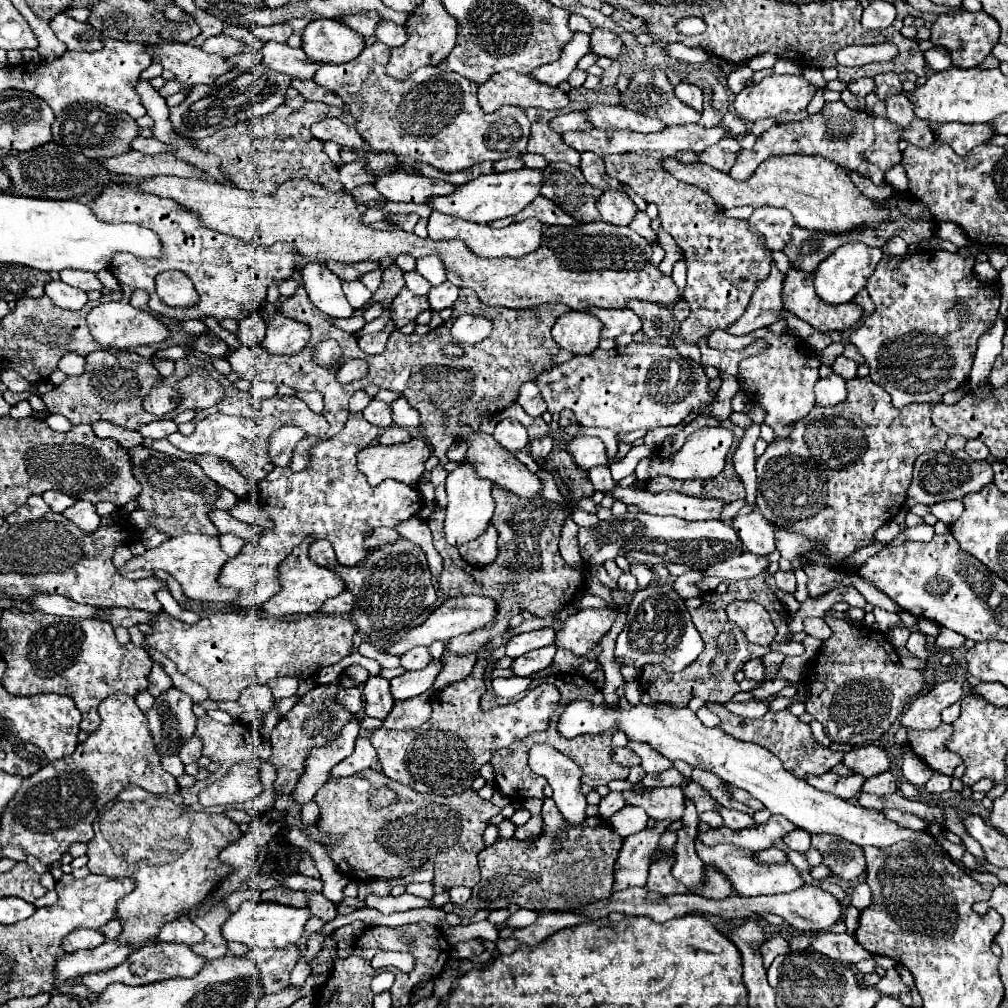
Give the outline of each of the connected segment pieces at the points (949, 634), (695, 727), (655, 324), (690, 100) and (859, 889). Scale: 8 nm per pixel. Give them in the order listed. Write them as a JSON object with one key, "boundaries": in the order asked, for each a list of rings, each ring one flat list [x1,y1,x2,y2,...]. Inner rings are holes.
{"boundaries":[[[941,627,941,635,935,639,935,649,933,649,933,653,939,653,939,651,951,649,951,647,959,647,959,645,963,645,963,641,965,641,965,639,963,639,959,633]],[[575,699,565,705,557,721,557,733,565,739,573,739,585,733,595,735,607,729,623,731,631,741,647,743,671,761,681,759,691,767,711,771,725,783,745,789,751,797,759,799,771,813,787,817,791,823,795,823,795,827,801,827,809,833,831,833,859,847,889,847,899,841,919,841,921,845,935,849,935,853,943,853,941,845,933,839,929,831,913,831,901,827,889,821,881,811,863,809,835,795,819,793,815,787,807,785,805,779,799,779,787,769,783,769,781,761,771,751,755,743,743,743,739,739,733,739,719,727,705,727,689,707,679,709,671,703,657,703,655,707,651,707,639,703,623,709,621,705,595,705,587,699]],[[631,299,631,301,627,301,627,309,635,311,641,317,641,321,643,321,641,331,647,337,671,337,673,335,677,321,673,319,669,307,659,305,659,303]],[[683,81,683,83,679,83,679,85,675,87,675,95,677,95,681,101,685,101,687,105,695,107,699,113,703,111,703,91,701,91,697,85]],[[861,883,861,885,857,885,857,887,853,889,851,905,857,907,859,911,863,911,863,909,867,909,867,907,871,905,871,891,869,891,869,887,867,887,865,883]]]}

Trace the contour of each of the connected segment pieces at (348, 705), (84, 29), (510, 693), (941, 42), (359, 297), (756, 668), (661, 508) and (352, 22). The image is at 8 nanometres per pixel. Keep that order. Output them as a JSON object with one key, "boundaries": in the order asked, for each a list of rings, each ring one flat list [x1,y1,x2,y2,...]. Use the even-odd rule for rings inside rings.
{"boundaries":[[[351,687,351,689,341,689,337,695,335,695,335,701,347,709,349,713,361,713,361,707,363,707,363,699,361,699,361,691,357,687]],[[59,13,49,21,55,35,67,45,69,51,99,51,103,47,103,33,89,23,79,23,65,13]],[[535,676,530,677,510,677,510,678,497,678,492,681,492,687,496,695,513,698,516,695,524,692]],[[969,11,941,13,931,27,931,43,937,47,949,49,955,67,971,69,971,67,977,67,991,53,991,49,999,43,999,33,1001,33,999,23,991,15,987,15,985,11,979,11,979,13,969,13]],[[361,281,342,282,342,289,345,297,347,297,347,301,355,309,361,309,373,297,373,293]],[[751,659,751,661,747,661,745,667,743,667,743,673,745,673,745,677,749,677,749,679,763,681,763,663,761,663,761,659]],[[619,487,607,491,615,501,635,505,639,511,649,515,673,515,685,521,707,521,719,519,723,503,719,499,695,499,681,493,651,493,647,489,635,491,631,487]],[[357,13,351,17,341,17,339,21,349,25,357,33,361,33,363,37,371,37,371,35,375,35,375,29,377,29,381,17,377,13]]]}

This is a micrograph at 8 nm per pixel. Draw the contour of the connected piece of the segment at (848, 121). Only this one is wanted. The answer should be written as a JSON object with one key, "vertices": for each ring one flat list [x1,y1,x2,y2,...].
{"vertices":[[843,101,825,103,823,109,815,115,809,115,805,121,791,121,769,127,761,137,757,137,751,149,739,149,737,161,731,167,731,177,745,181,749,179,755,169,769,157,787,155,787,153,801,153,801,155,823,155,849,171,861,173,865,179,873,181,875,185,885,183,885,173,901,162,902,155,898,149,899,139,907,139,915,147,929,147,935,137,929,129,927,121,915,119,911,129,899,131,895,123,885,117,875,117,865,111,853,111]]}

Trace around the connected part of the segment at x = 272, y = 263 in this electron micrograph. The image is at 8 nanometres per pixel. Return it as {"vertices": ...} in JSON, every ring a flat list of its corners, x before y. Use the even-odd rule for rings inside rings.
{"vertices":[[109,185,101,191,97,199,89,203,91,211,103,223,137,223,147,227,159,235,163,245,163,257,143,259,131,253,115,253,111,259,111,273,121,285,123,295,133,293,135,289,143,289,151,295,151,309,159,315,167,315,173,319,199,319,203,315,211,315,217,321,231,317,243,319,247,315,257,313,265,305,267,289,277,283,285,281,295,271,295,257,297,249,287,243,275,243,273,247,259,247,239,241,235,237,223,235,203,225,199,213,183,209,173,199,157,197,151,193,143,193,135,189,135,185],[167,270,180,270,193,281,195,291,199,293,199,301,195,307,169,307,165,305,155,293,155,277]]}

